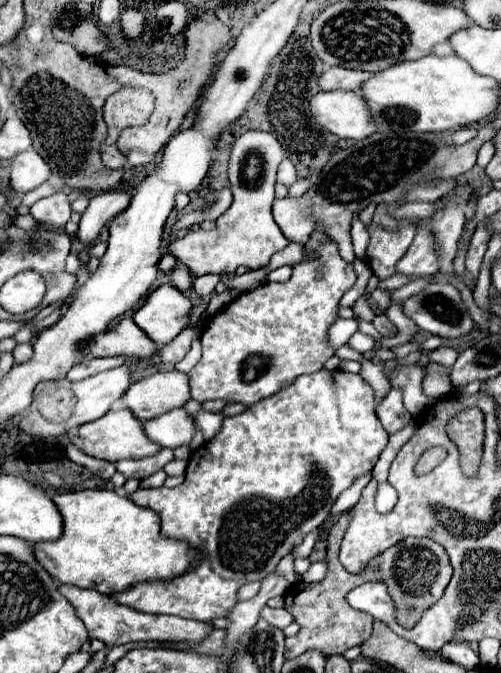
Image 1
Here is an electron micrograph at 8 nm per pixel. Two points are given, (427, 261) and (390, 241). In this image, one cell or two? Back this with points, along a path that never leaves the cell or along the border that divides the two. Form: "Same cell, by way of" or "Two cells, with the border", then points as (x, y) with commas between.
Two cells, with the border (395, 273), (396, 264), (404, 257), (404, 254), (406, 254), (408, 248), (412, 245), (413, 239), (415, 238), (417, 232), (418, 224)

